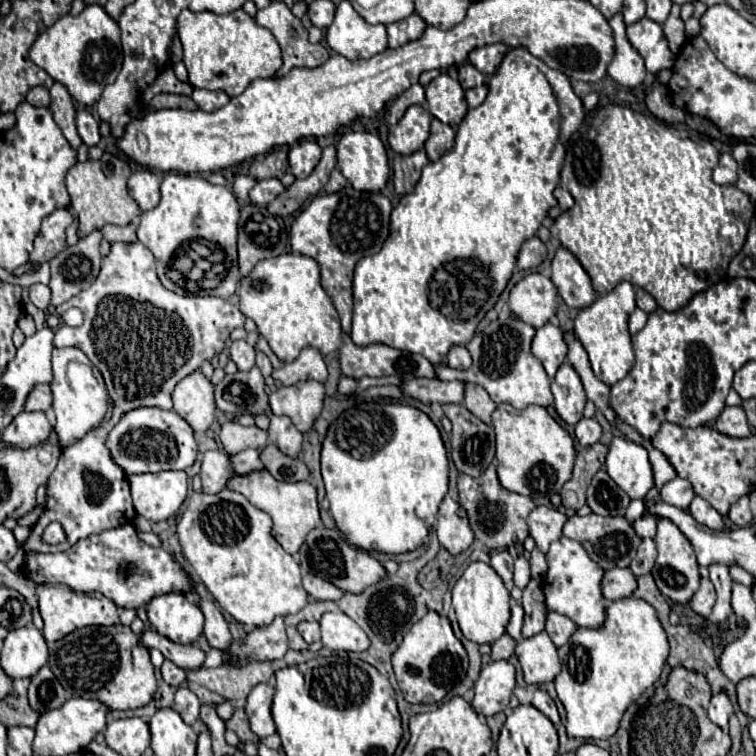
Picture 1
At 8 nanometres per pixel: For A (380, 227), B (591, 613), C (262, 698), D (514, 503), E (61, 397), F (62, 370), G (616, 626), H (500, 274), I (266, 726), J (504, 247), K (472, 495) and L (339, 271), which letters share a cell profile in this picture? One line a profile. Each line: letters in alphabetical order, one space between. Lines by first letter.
A L
B
C I
D K
E F
G
H J

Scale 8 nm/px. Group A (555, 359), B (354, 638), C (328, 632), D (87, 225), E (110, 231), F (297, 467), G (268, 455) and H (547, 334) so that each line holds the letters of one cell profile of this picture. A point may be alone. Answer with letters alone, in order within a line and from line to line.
A H
B C
D
E
F G

